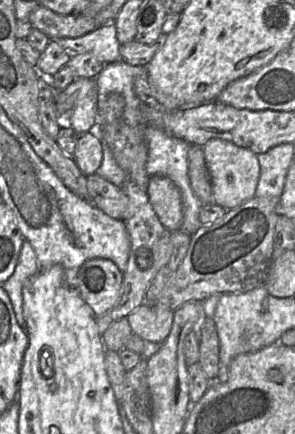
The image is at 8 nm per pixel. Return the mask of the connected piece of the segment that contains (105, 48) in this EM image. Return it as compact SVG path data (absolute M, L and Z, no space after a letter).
M107 23L102 27L95 29L87 34L76 38L57 38L55 40L59 45L72 55L90 53L102 64L117 62L120 58L120 44L117 39L117 29L114 23Z

